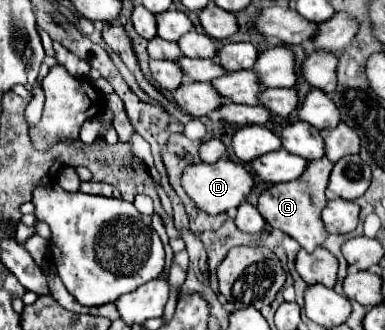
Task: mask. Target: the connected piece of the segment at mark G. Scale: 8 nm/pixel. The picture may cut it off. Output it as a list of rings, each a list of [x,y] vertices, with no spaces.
[[[322,157],[318,161],[310,161],[306,165],[306,173],[302,173],[302,177],[290,181],[290,183],[278,183],[278,185],[272,185],[270,189],[266,189],[266,193],[262,193],[258,197],[258,211],[262,213],[264,221],[274,227],[274,229],[280,229],[284,233],[288,233],[290,237],[294,237],[302,249],[306,251],[314,251],[318,245],[322,245],[322,241],[326,239],[326,229],[322,225],[322,219],[320,219],[320,211],[324,209],[326,205],[326,185],[328,185],[328,177],[330,177],[330,171],[332,171],[332,163]]]

